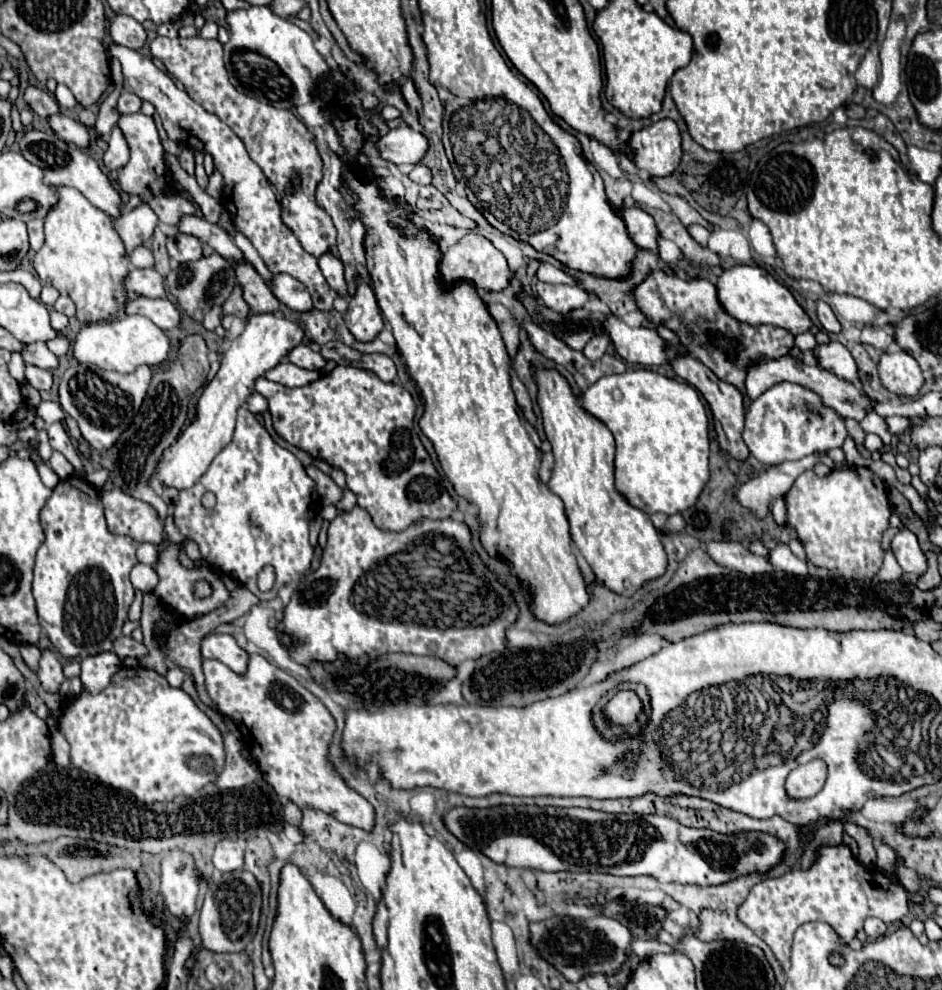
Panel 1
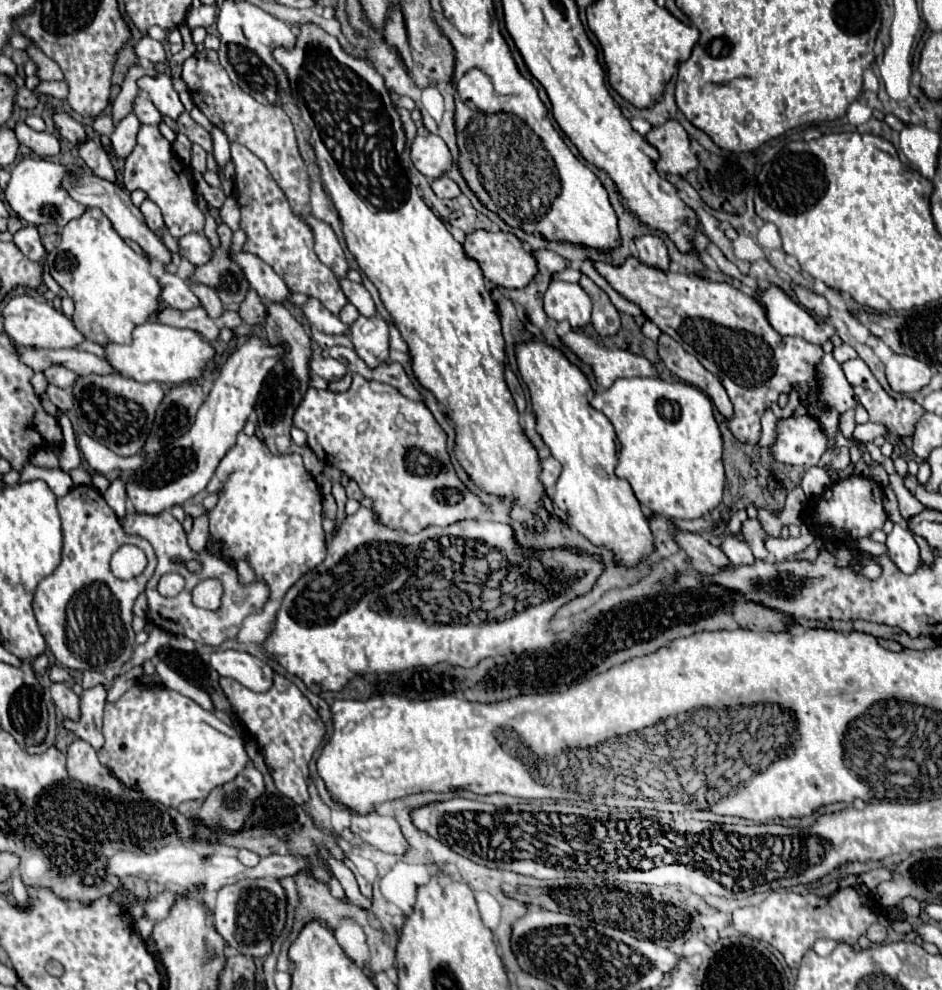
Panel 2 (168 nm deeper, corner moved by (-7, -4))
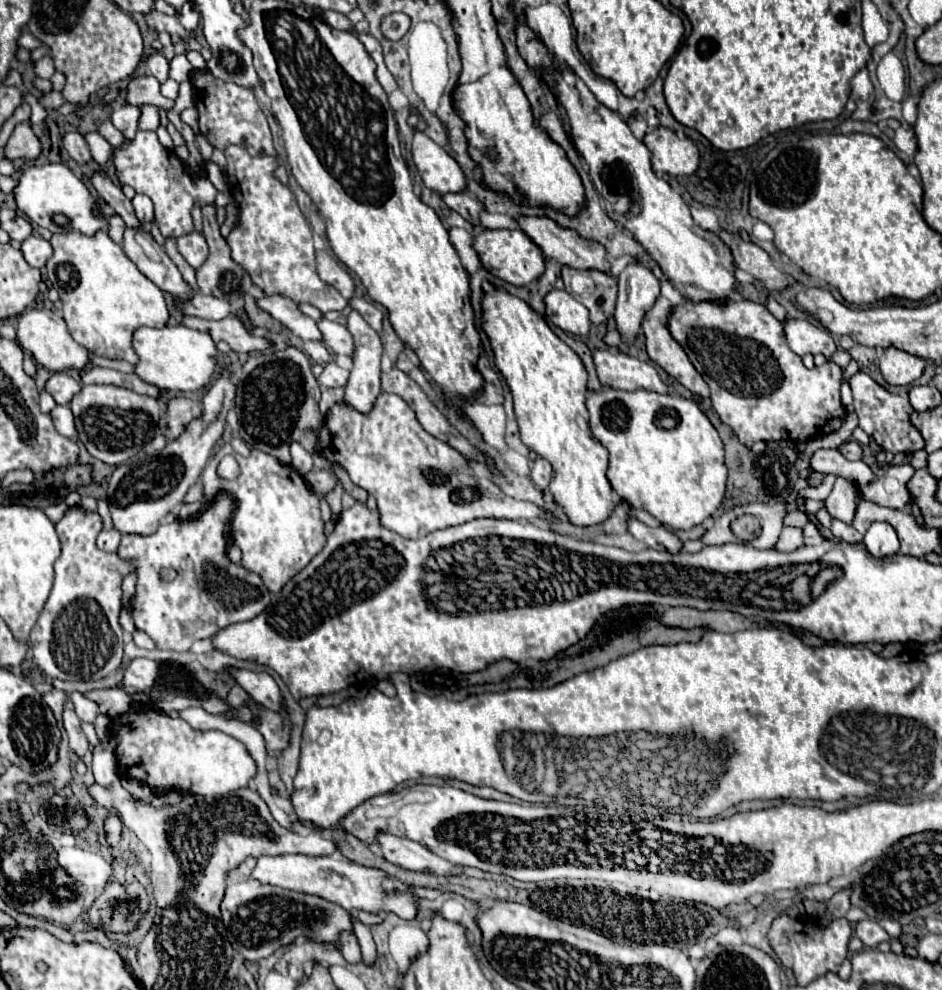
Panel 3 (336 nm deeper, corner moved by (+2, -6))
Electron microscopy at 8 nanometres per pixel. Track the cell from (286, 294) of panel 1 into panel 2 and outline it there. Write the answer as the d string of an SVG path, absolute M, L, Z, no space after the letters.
M311 298L307 304L301 306L303 316L311 322L311 326L315 326L317 330L331 334L331 336L343 336L349 334L349 326L345 322L341 322L335 314L331 314L327 308L321 306L321 302L317 298Z

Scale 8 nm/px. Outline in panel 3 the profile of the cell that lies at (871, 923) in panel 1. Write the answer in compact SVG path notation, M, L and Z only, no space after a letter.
M862 920L856 924L856 936L862 940L862 944L866 948L876 948L880 942L890 940L890 936L886 934L886 930L882 926L878 926L872 920Z

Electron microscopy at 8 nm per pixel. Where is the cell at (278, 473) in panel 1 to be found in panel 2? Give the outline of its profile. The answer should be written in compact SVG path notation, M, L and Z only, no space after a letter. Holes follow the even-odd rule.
M243 432L237 436L237 442L235 442L235 446L225 454L225 458L219 462L219 466L217 466L217 470L215 470L215 474L213 474L213 478L209 480L209 484L207 484L207 488L201 492L201 494L197 494L195 498L191 498L191 500L187 500L185 504L183 504L183 508L185 508L185 512L189 514L189 516L193 516L193 510L199 510L195 516L199 516L199 514L207 514L209 516L209 532L211 532L211 538L213 540L221 540L223 542L223 554L227 556L227 558L231 558L231 560L241 560L241 558L247 558L249 560L249 564L251 564L251 568L255 570L255 574L257 574L257 578L259 580L263 580L263 582L267 582L269 584L269 588L271 588L271 600L275 600L275 598L283 598L285 596L285 592L307 572L307 570L313 570L315 566L319 566L319 562L323 562L323 558L325 558L325 554L327 554L327 542L325 542L325 532L323 532L323 506L322 506L322 495L319 492L319 486L317 486L317 482L313 480L313 476L305 470L305 466L303 466L303 460L301 460L301 456L299 454L285 454L285 456L273 456L269 450L267 450L267 444L263 442L263 440L259 440L257 436L245 436ZM217 490L221 490L221 500L219 500L219 504L213 508L213 510L205 510L203 508L203 498L209 494L209 492L217 492Z

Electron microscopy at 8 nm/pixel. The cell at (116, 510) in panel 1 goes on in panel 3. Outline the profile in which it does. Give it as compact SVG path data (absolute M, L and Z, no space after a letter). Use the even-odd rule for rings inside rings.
M220 494L206 512L202 512L198 518L192 520L176 520L172 524L160 524L160 528L150 536L126 536L122 534L122 542L118 548L118 554L122 558L134 558L138 566L138 586L136 586L136 598L132 602L132 618L138 630L146 632L160 650L176 650L186 652L196 640L212 638L222 628L246 622L258 616L270 602L270 592L262 584L262 578L250 570L246 570L240 564L232 564L226 556L226 540L224 540L224 528L232 516L232 500L228 494ZM162 568L174 568L178 570L178 578L174 580L162 580L160 570Z

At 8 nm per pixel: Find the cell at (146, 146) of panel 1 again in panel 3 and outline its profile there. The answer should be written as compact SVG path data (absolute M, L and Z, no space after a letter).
M136 132L136 138L126 146L114 152L112 156L116 166L116 178L120 184L132 186L136 192L146 194L156 208L156 224L162 232L162 236L178 238L184 234L190 234L194 230L192 222L192 206L198 202L214 204L214 198L218 190L212 186L212 182L206 180L206 176L188 176L186 170L180 164L180 158L172 158L172 154L158 142L156 132Z

